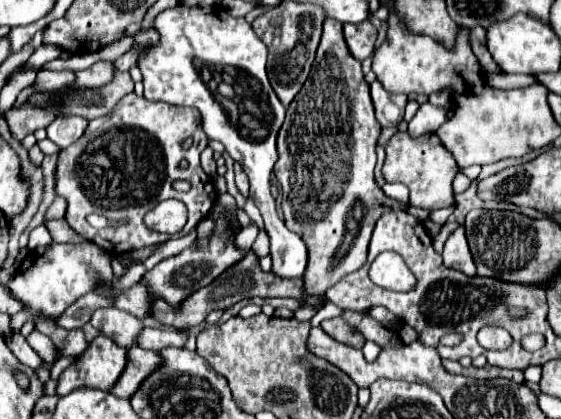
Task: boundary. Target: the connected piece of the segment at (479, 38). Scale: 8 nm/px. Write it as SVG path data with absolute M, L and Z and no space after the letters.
M471 28L469 30L469 44L471 44L471 50L475 52L477 60L487 68L489 74L497 74L499 72L499 66L495 66L495 60L491 58L487 46L485 46L485 28Z

